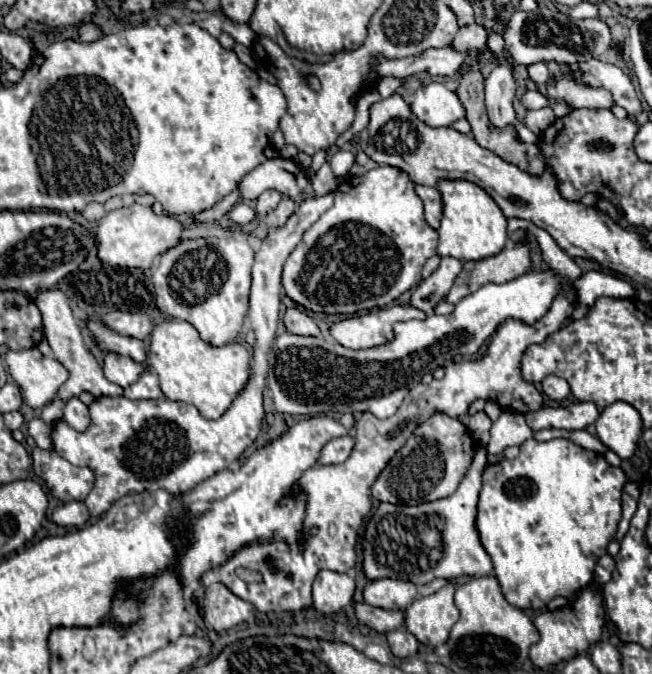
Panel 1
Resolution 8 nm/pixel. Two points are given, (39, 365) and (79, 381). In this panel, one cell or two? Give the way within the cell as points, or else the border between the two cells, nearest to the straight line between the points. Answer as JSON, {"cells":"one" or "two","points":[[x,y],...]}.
{"cells":"two","points":[[40,410],[55,399],[59,389],[70,377],[69,370],[55,356],[52,356]]}

